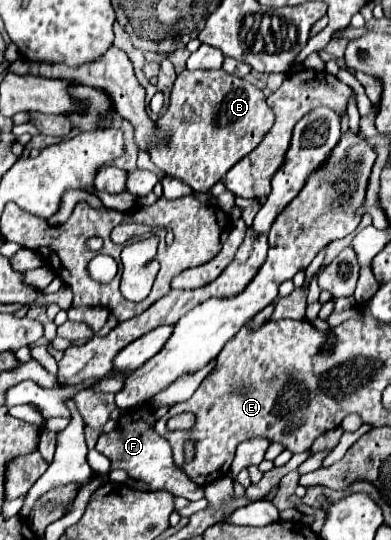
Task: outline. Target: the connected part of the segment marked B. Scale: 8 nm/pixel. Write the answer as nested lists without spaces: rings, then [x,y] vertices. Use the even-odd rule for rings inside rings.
[[[184,70],[178,74],[168,112],[158,120],[162,130],[170,132],[170,144],[150,150],[152,162],[166,172],[166,176],[178,178],[196,192],[206,192],[224,174],[244,158],[266,130],[274,124],[274,114],[266,104],[264,92],[224,70]]]

